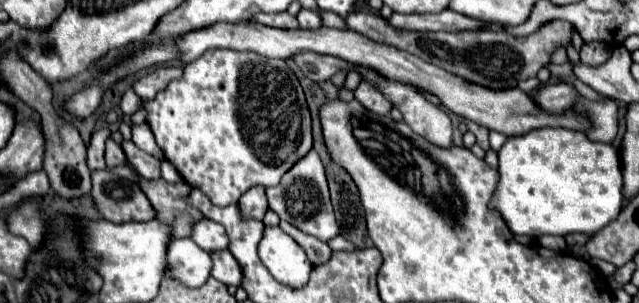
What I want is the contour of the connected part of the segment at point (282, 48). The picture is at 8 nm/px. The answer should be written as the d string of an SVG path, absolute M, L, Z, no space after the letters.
M244 22L244 24L212 24L200 30L192 30L186 32L184 36L180 36L176 40L176 48L178 48L178 60L182 62L192 62L196 58L200 58L206 50L214 50L214 48L230 48L230 50L240 50L240 52L256 52L262 54L266 58L292 58L302 50L312 50L318 54L330 54L330 56L338 56L344 58L350 64L356 66L364 66L370 70L380 72L382 76L390 78L390 80L398 80L404 84L412 84L418 86L426 92L432 92L442 106L446 106L448 110L452 110L454 114L472 120L480 126L486 126L490 130L502 132L506 136L520 136L526 134L534 128L570 128L570 130L586 130L590 124L588 120L582 116L578 118L576 114L570 112L562 112L562 114L548 114L544 110L540 110L534 100L522 92L520 88L512 88L512 90L488 90L484 86L476 86L474 82L464 82L464 78L456 78L454 74L448 74L444 70L440 70L438 66L432 66L428 62L424 62L422 58L416 58L404 50L396 50L392 46L386 44L378 44L374 40L368 40L366 36L354 32L354 30L334 30L334 28L316 28L316 30L280 30L280 28L268 28L268 26L260 26L258 22Z

